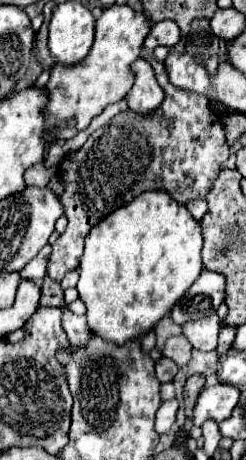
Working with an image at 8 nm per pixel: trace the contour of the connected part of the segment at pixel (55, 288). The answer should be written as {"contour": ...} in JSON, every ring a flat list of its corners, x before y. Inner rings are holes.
{"contour":[[45,278,43,286,41,286,41,306,57,306,63,308,65,300,63,300,63,288,59,286,59,282,53,282,51,278]]}

